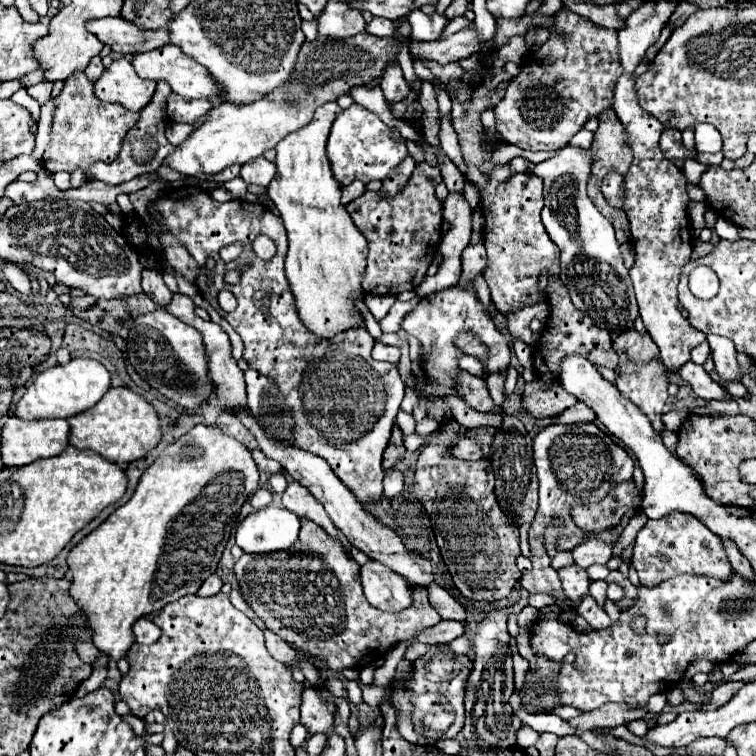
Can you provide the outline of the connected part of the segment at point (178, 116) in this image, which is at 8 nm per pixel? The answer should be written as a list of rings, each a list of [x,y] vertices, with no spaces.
[[[170,93],[166,119],[170,123],[196,123],[210,109],[212,109],[212,103],[208,99],[186,99],[176,93]]]

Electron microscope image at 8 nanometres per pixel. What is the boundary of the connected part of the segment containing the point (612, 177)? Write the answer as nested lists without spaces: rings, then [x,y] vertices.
[[[608,173],[602,181],[600,191],[602,191],[604,199],[608,201],[608,205],[622,209],[622,205],[624,205],[624,177],[620,173]]]

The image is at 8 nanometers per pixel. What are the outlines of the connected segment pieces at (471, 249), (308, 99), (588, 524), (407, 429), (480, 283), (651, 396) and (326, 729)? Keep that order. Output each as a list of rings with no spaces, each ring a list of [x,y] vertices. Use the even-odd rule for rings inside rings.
[[[468,245],[461,255],[462,272],[460,283],[472,281],[472,277],[476,277],[476,273],[484,273],[488,265],[488,257],[486,257],[486,249],[484,245]]]
[[[366,31],[344,39],[318,35],[314,41],[304,41],[288,89],[280,89],[280,93],[274,93],[272,97],[262,97],[260,101],[242,107],[228,103],[214,107],[208,113],[206,123],[176,147],[166,159],[166,165],[192,177],[196,173],[218,173],[234,163],[244,165],[246,161],[260,157],[264,151],[274,149],[288,133],[308,125],[312,113],[320,105],[336,101],[340,95],[348,95],[354,87],[364,87],[368,81],[378,81],[388,65],[398,63],[400,47],[396,37],[380,39]],[[288,97],[292,97],[292,101],[288,101]]]
[[[626,481],[624,485],[618,485],[600,501],[600,505],[588,505],[580,503],[572,507],[572,519],[574,523],[584,529],[588,535],[596,537],[602,531],[610,531],[612,527],[620,525],[620,519],[640,507],[642,503],[642,491],[634,485],[634,481]]]
[[[398,411],[398,425],[400,425],[400,429],[402,429],[402,433],[404,435],[408,435],[408,433],[414,433],[414,427],[416,427],[416,421],[414,421],[414,417],[410,415],[410,413],[406,413],[406,411]]]
[[[478,277],[478,279],[474,279],[474,287],[476,287],[476,293],[478,293],[478,299],[480,299],[480,303],[488,309],[488,305],[492,303],[492,299],[490,299],[490,289],[488,289],[488,285],[486,285],[486,281],[484,281],[484,277]]]
[[[624,351],[620,355],[620,371],[616,375],[618,391],[630,397],[650,419],[656,431],[664,429],[662,409],[668,399],[668,369],[660,365],[658,359],[652,359],[648,365],[632,365]]]
[[[316,687],[304,689],[302,695],[302,725],[308,729],[310,735],[334,733],[334,713],[336,705],[332,701],[324,701]]]

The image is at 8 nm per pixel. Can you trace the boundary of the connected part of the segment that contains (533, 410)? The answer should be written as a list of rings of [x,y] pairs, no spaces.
[[[534,379],[524,385],[522,391],[522,409],[540,419],[540,417],[556,417],[560,411],[576,405],[578,401],[560,385],[552,385],[550,391],[544,389],[540,379]]]

